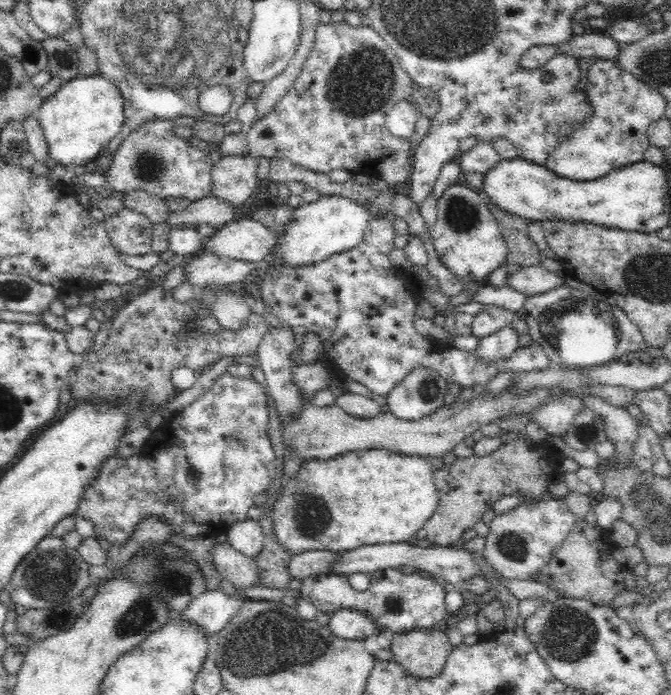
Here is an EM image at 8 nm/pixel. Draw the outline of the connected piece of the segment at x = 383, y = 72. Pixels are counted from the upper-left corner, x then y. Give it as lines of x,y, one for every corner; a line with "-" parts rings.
342,23
316,24
314,46
302,64
299,75
284,96
275,102
270,113
256,119
247,127
248,151
253,158
286,158
307,170
327,174
333,170
348,170
354,175
368,175
384,180
389,188
407,183
412,170
410,138
396,137
390,133
385,116
401,100
410,99
417,88
415,82
399,63
394,51
372,28
352,27

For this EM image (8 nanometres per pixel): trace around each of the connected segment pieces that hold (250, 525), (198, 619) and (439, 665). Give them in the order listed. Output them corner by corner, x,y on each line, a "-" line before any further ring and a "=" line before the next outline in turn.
246,519
227,528
228,543
248,557
256,558
264,546
264,533
257,520
=
220,588
208,589
194,598
182,612
180,619
184,619
189,626
196,626
212,637
228,626
230,619
240,610
240,606
247,598
238,594
225,594
=
443,627
394,634
389,647
392,661
417,678
438,676
453,648

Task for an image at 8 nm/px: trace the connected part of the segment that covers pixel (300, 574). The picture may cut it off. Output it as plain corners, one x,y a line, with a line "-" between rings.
306,550
293,554
288,562
288,573
301,581
313,574
326,573
332,570
336,556
338,553
331,550

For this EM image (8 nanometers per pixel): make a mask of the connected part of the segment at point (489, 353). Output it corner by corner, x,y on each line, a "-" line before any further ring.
511,324
497,330
494,334
482,337
473,353
487,362
506,360
518,348
518,333
512,329

